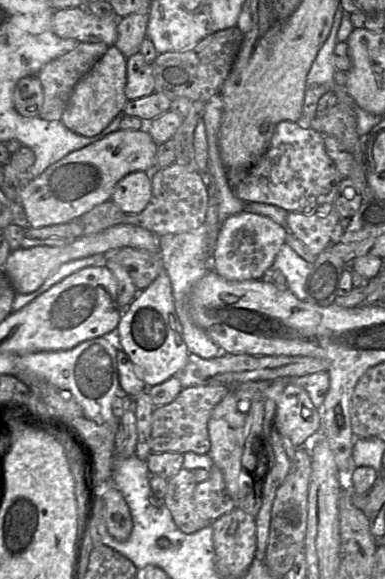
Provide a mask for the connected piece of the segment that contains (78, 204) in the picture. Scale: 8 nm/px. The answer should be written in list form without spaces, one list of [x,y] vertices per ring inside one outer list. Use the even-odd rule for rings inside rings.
[[[143,128],[136,131],[116,130],[51,164],[26,185],[17,188],[32,228],[67,223],[111,199],[117,182],[134,171],[152,172],[158,144]]]

